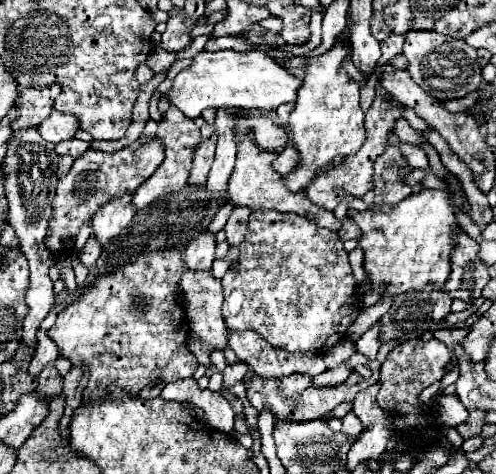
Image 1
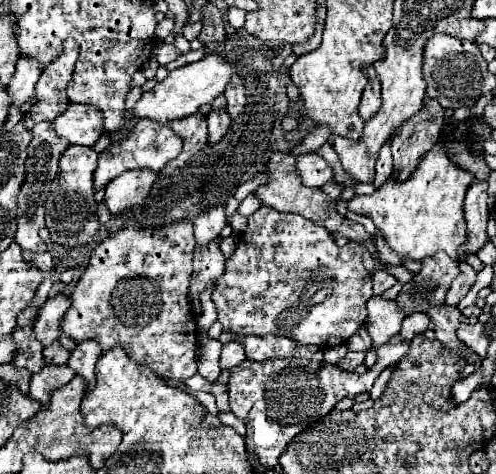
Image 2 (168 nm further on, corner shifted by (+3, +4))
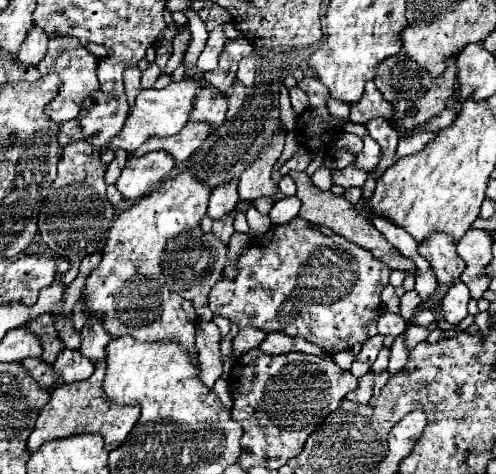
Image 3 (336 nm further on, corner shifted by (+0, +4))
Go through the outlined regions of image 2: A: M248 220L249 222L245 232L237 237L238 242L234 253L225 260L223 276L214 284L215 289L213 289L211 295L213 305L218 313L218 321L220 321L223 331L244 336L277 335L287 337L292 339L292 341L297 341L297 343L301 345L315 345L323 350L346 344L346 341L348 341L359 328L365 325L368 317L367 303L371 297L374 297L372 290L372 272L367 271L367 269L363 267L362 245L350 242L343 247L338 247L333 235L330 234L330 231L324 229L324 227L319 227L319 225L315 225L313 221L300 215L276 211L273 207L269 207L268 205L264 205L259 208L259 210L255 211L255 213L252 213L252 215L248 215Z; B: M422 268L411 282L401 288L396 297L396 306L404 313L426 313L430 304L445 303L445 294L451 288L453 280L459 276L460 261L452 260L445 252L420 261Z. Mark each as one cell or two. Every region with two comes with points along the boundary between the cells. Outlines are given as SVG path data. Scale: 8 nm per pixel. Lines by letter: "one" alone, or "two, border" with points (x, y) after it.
A: one
B: one

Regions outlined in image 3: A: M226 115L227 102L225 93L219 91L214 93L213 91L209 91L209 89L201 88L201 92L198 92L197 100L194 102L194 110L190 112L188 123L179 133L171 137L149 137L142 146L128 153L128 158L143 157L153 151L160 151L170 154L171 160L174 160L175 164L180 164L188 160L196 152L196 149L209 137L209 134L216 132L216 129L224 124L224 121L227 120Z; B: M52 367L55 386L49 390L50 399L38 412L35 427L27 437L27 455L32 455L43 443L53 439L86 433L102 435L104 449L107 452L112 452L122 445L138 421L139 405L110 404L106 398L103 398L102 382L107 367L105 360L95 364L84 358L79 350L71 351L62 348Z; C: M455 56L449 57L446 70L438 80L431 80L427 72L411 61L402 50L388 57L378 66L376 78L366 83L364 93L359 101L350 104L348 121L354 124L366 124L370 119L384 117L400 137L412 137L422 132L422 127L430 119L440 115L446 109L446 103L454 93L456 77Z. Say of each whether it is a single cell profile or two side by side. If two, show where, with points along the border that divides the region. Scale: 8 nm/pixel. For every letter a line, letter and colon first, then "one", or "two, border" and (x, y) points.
A: two, border (188, 120), (201, 121), (211, 132)
B: two, border (95, 364), (90, 376), (55, 386)
C: two, border (374, 80), (373, 82), (377, 90), (392, 109), (389, 120)

